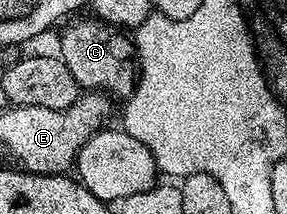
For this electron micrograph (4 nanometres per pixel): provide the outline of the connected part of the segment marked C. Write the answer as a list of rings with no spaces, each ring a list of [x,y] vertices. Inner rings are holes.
[[[96,17],[81,19],[73,23],[61,35],[61,51],[59,57],[71,69],[78,88],[81,89],[105,89],[108,83],[117,83],[121,91],[130,90],[129,83],[121,79],[125,66],[135,59],[135,43],[129,39],[124,30],[112,27],[110,23],[102,23]],[[121,79],[121,80],[120,80]],[[129,87],[129,88],[128,88]]]

